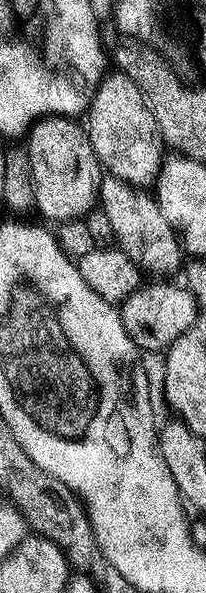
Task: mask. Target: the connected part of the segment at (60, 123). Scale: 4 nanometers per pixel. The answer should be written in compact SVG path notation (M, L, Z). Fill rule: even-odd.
M44 115L31 124L25 146L35 190L34 210L54 221L83 219L96 206L101 178L99 159L93 153L84 124L71 117Z

